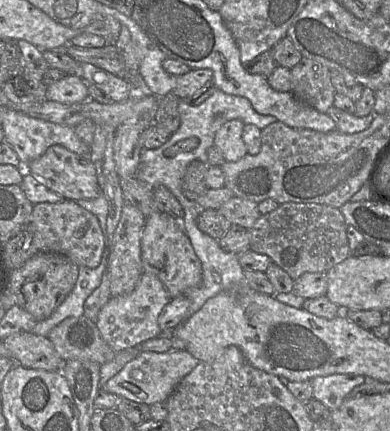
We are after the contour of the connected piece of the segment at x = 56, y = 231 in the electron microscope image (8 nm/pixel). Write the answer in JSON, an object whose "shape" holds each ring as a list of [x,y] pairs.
{"shape":[[[64,199],[57,203],[37,203],[29,216],[35,226],[35,246],[38,252],[60,253],[78,266],[96,268],[102,259],[105,237],[98,218],[75,201]]]}

